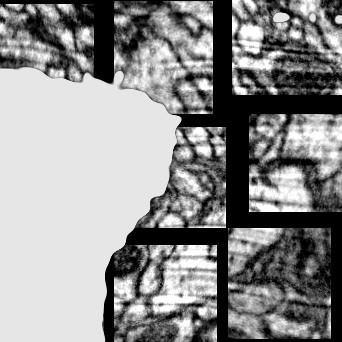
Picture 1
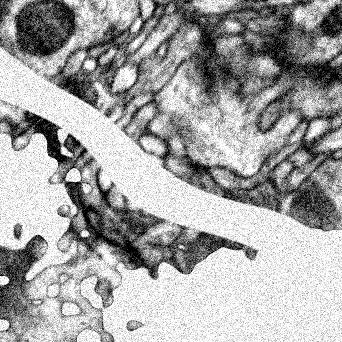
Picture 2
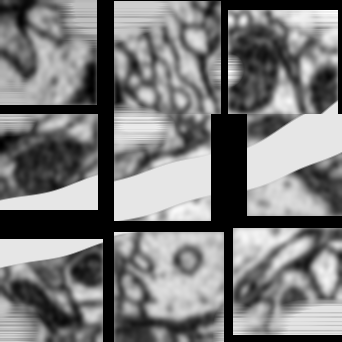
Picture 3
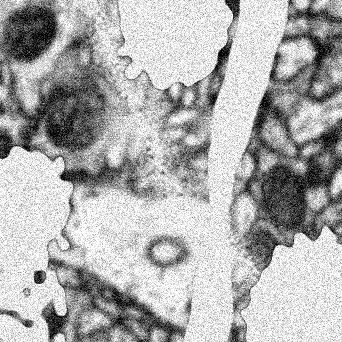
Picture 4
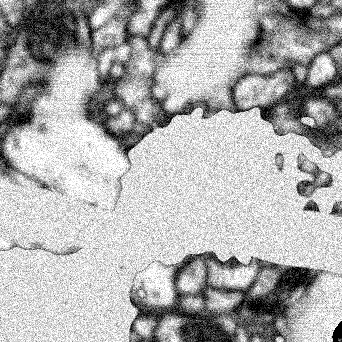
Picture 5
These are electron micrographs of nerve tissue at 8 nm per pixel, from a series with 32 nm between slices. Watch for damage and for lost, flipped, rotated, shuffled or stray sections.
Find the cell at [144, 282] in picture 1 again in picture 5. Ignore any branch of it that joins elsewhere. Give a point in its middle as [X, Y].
[192, 279]

